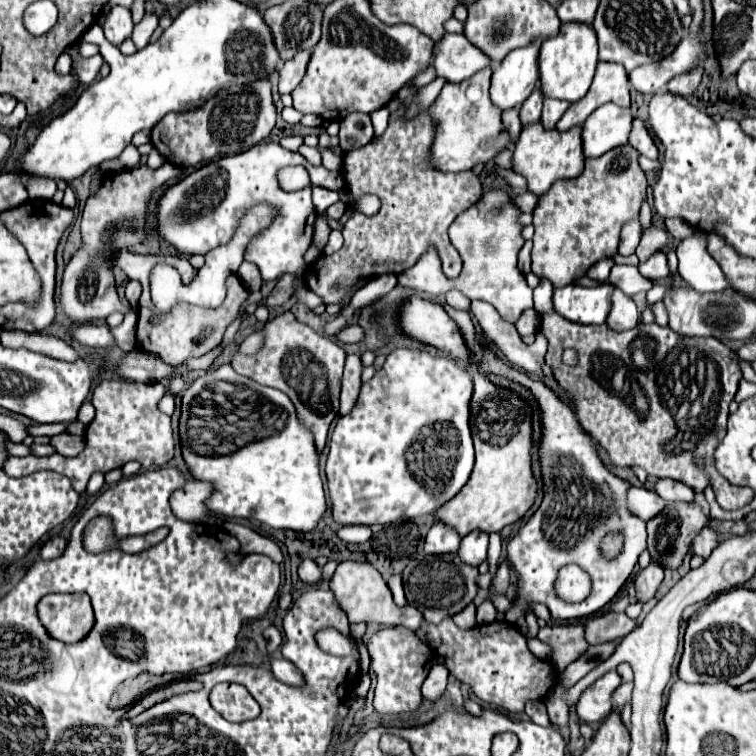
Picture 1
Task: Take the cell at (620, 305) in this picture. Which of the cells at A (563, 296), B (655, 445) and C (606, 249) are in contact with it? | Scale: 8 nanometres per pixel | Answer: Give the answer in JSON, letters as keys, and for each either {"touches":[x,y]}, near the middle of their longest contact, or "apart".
{"A":{"touches":[611,306]},"B":{"touches":[622,330]},"C":"apart"}

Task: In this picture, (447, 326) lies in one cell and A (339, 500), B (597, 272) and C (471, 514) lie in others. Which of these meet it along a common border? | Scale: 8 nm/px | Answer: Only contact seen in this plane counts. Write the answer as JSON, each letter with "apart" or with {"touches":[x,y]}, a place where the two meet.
{"A":{"touches":[454,358]},"B":"apart","C":{"touches":[459,332]}}

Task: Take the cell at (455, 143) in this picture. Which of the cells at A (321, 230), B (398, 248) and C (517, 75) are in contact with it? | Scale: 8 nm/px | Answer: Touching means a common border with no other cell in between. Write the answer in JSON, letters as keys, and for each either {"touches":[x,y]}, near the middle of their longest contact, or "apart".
{"A":"apart","B":{"touches":[432,146]},"C":{"touches":[489,93]}}

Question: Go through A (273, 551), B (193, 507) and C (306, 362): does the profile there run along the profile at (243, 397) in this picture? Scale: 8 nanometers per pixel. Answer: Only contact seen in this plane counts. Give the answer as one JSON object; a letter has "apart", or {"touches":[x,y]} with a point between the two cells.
{"A":{"touches":[232,518]},"B":{"touches":[210,496]},"C":{"touches":[281,392]}}

